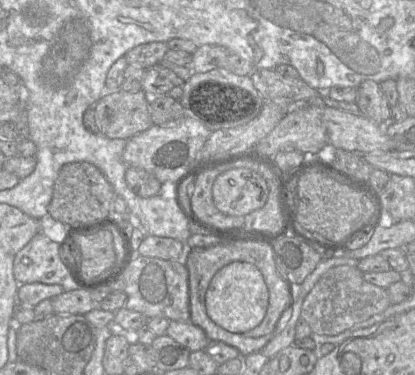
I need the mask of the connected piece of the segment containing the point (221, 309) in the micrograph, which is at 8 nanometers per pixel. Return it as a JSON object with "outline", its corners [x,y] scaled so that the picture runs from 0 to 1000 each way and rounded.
{"outline":[[[564,696],[520,725],[494,789],[506,851],[559,888],[588,888],[619,872],[636,851],[648,811],[648,776],[627,720],[605,701]]]}

